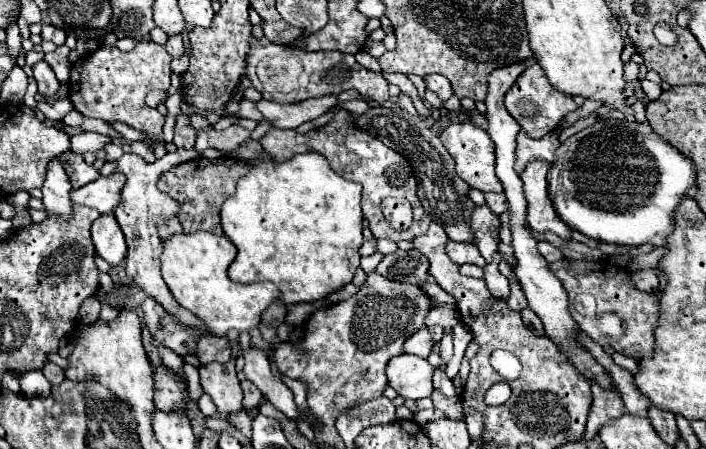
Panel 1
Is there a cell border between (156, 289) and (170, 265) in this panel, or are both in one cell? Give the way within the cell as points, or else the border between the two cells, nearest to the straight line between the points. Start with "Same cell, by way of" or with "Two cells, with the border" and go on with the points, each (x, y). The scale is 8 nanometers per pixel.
Two cells, with the border (164, 240), (164, 249), (160, 256), (160, 268), (163, 279), (171, 290), (175, 301), (181, 307), (191, 311), (193, 315), (199, 317), (201, 321)

